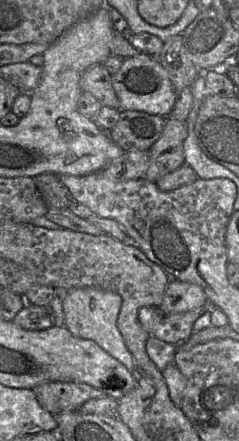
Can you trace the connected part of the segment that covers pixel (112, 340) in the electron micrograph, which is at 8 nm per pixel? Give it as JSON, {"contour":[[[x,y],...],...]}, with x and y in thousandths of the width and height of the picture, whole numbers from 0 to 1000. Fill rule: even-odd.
{"contour":[[[385,651],[280,658],[264,683],[268,739],[310,764],[389,771],[536,839],[565,844],[556,810],[490,744],[506,692],[510,673],[485,662]]]}

